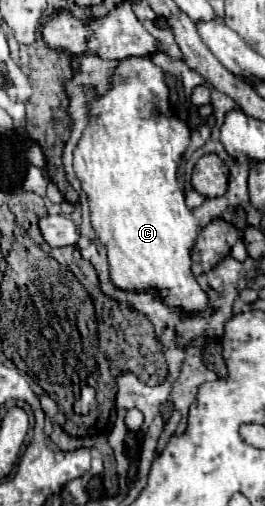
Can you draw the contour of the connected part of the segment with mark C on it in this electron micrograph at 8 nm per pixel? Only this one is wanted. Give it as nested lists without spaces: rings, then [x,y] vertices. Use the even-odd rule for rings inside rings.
[[[150,57],[124,59],[114,79],[116,87],[94,101],[90,127],[84,131],[74,151],[74,171],[82,183],[82,191],[88,195],[92,227],[108,253],[110,281],[124,291],[140,293],[154,289],[168,307],[178,307],[186,315],[196,315],[208,309],[208,295],[200,289],[190,269],[190,251],[196,243],[200,223],[186,207],[184,193],[176,179],[178,161],[190,143],[190,129],[170,113],[164,73]]]

